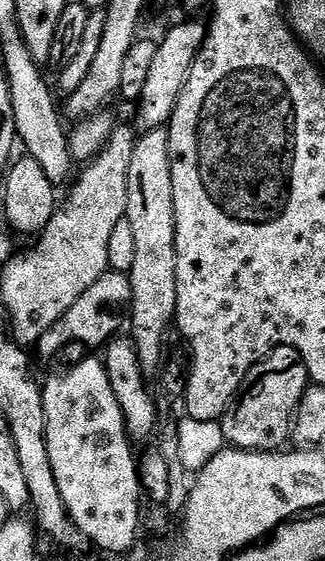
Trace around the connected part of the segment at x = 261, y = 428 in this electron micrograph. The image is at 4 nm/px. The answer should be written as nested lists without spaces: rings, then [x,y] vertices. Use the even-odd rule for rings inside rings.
[[[279,346],[270,350],[266,356],[241,380],[241,388],[235,393],[231,403],[227,406],[222,416],[224,439],[236,450],[262,450],[264,452],[275,452],[288,445],[293,434],[293,419],[295,409],[301,400],[301,396],[307,391],[309,375],[307,364],[302,361],[297,348]]]

